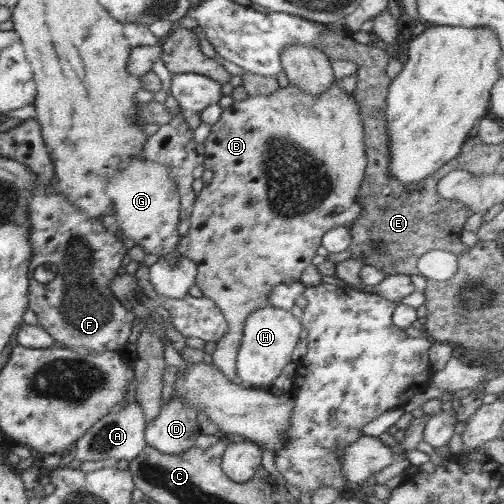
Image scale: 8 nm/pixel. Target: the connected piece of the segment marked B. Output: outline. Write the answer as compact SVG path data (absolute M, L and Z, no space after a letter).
M337 81L322 94L310 96L302 92L298 86L289 84L287 87L279 87L272 94L262 96L248 96L244 100L236 100L231 106L224 108L220 118L211 126L207 139L203 142L206 152L203 166L214 173L212 182L204 186L198 194L196 203L191 215L191 228L188 235L181 236L180 243L176 248L183 256L196 263L197 272L195 284L200 288L204 297L216 303L221 314L228 324L228 332L218 342L212 354L213 363L234 383L239 382L236 370L238 350L242 340L242 330L246 320L252 312L268 307L268 294L272 292L274 286L278 284L288 284L290 282L300 283L300 276L306 266L312 264L312 260L317 256L316 252L320 248L322 238L328 230L334 227L353 228L353 225L361 218L365 208L358 202L358 196L363 186L365 171L367 167L366 151L364 146L363 124L359 115L358 104L350 94L346 94Z

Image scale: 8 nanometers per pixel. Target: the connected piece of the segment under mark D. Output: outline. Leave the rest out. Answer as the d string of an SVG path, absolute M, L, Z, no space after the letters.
M174 392L171 399L162 404L158 418L145 424L145 441L152 448L168 455L185 452L196 444L201 434L198 412L186 406L184 400Z

